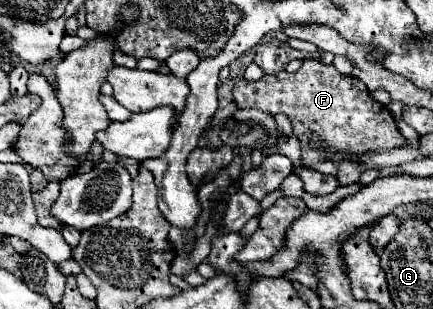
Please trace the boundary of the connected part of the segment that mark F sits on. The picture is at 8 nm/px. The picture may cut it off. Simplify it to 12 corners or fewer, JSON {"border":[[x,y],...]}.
{"border":[[306,58],[298,72],[234,86],[238,108],[286,114],[300,144],[314,130],[342,162],[302,146],[304,166],[406,144],[364,82]]}

